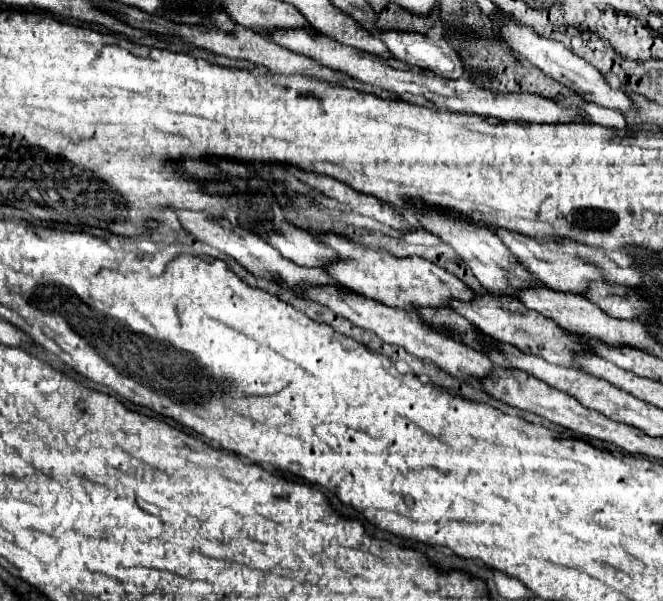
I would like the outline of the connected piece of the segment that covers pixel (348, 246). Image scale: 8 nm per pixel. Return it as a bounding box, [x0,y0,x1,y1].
[320,234,476,312]

